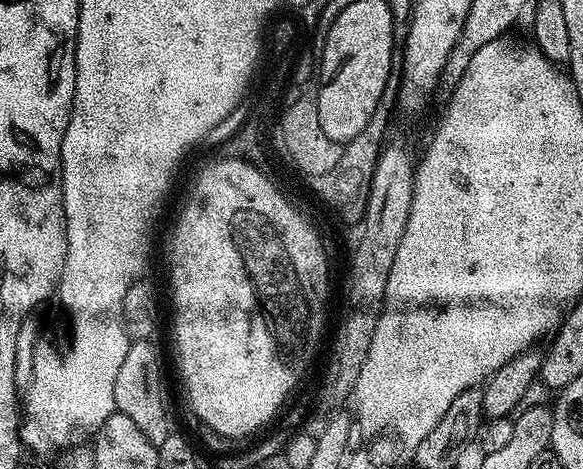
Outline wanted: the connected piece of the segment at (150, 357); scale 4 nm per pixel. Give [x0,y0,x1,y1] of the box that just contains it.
[115,340,171,446]

